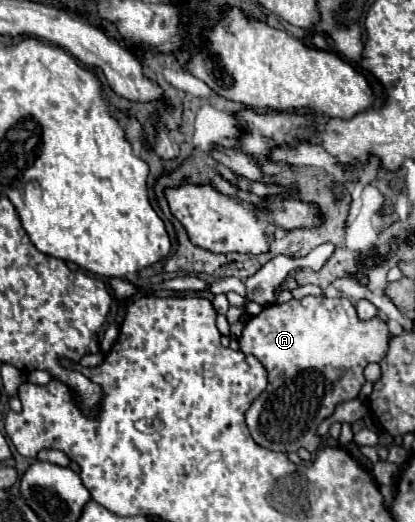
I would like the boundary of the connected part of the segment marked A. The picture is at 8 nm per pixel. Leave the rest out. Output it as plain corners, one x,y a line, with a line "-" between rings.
305,296
305,298
301,298
301,300
295,300
295,298
293,298
293,300
289,300
287,304
273,304
273,306
263,308
261,314
253,316
253,318
245,324
243,334
241,334
241,338
239,338
239,348
241,348
245,354
253,354
253,356
267,368
267,374
269,374
269,386
267,386
265,396
259,396
259,398
251,404
251,408
247,410
247,426
249,426
251,438
253,438
259,446
269,448
269,450
273,450
273,452
291,452
291,450
295,452
295,450
299,450
299,448
305,448
305,450
309,450
309,452
317,452
317,448
319,448
319,444
321,444
321,436
317,434
319,424
321,424
327,416
331,416
333,408
335,408
339,402
351,400
351,398
355,398
355,396
359,394
359,388
361,388
363,382
365,382
365,378
363,378
363,366
365,366
367,362
379,362
379,360
381,360
381,356
385,354
387,340
389,340
387,324
385,324
383,320
379,320
379,318
373,318
373,320
369,320
369,322
361,322
361,320
357,318
355,306
353,306
347,298

